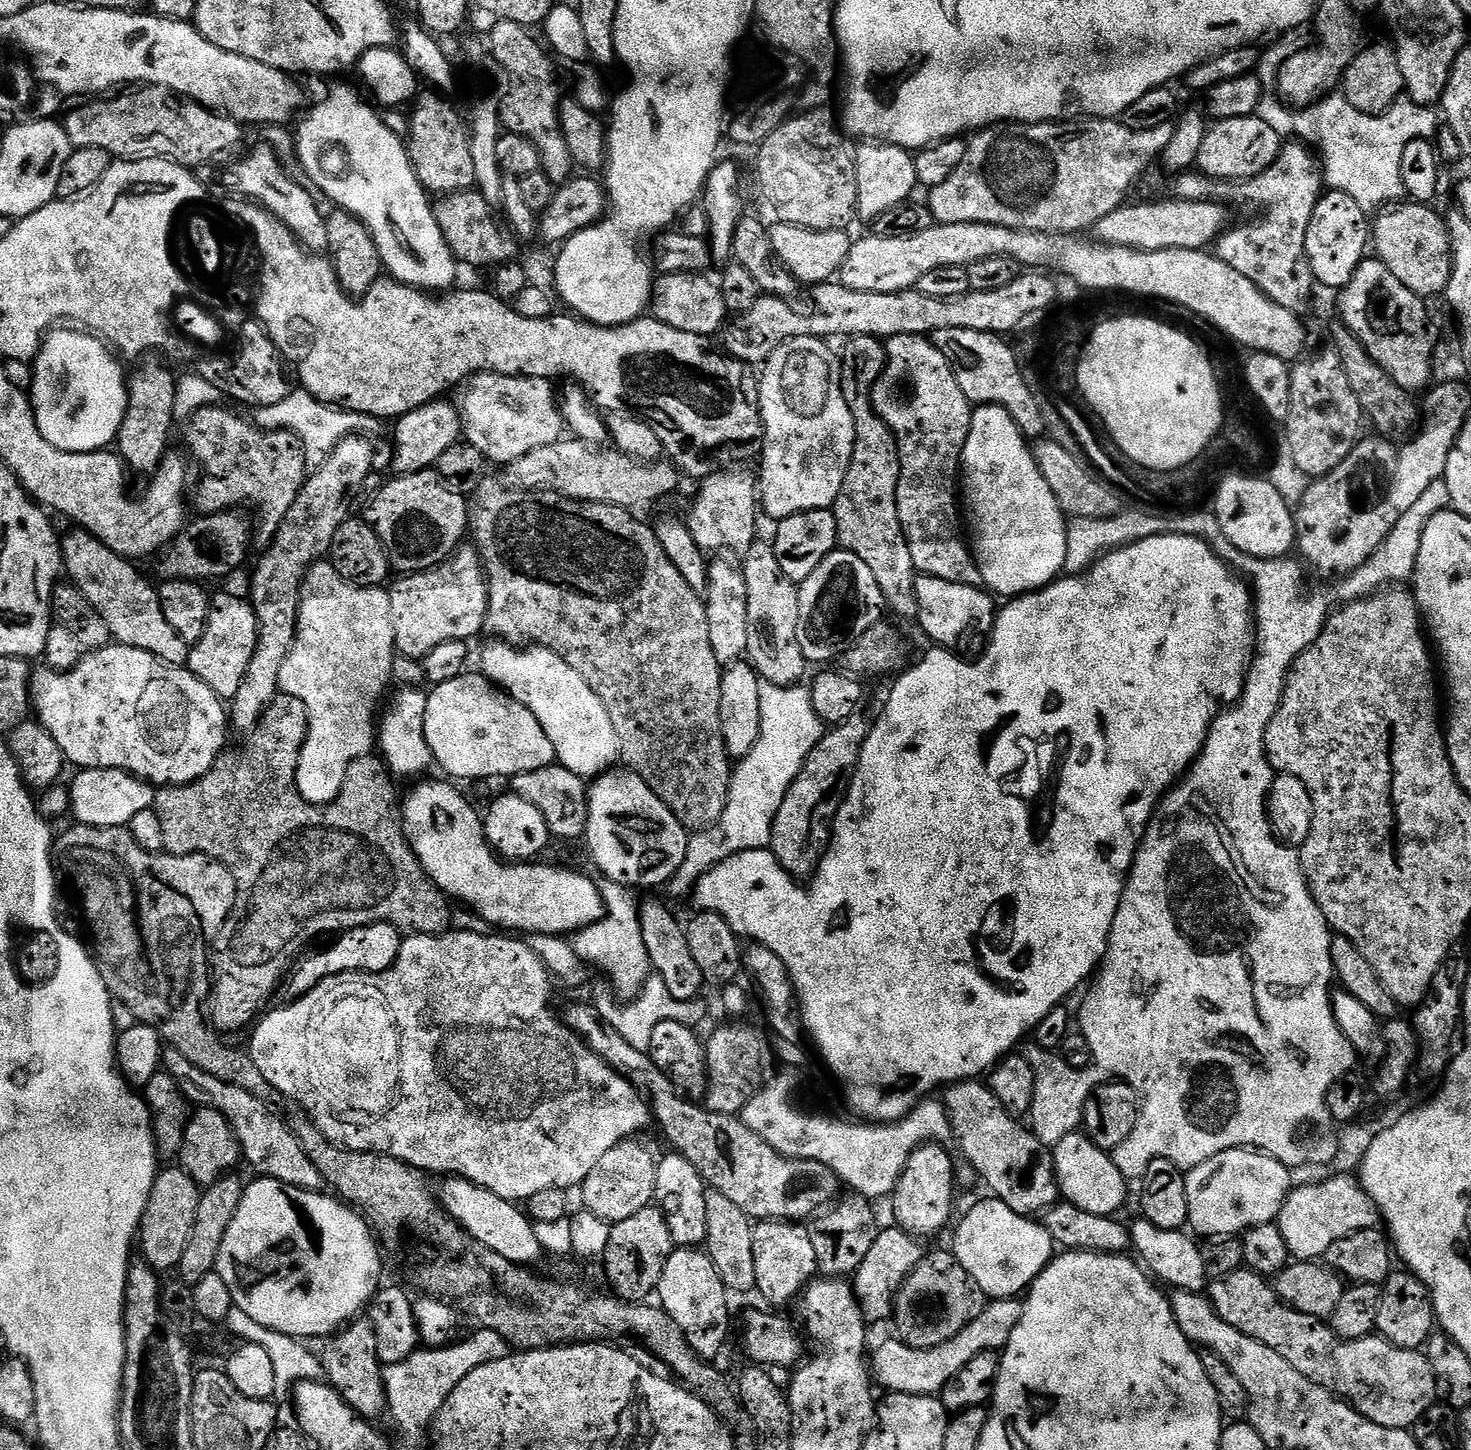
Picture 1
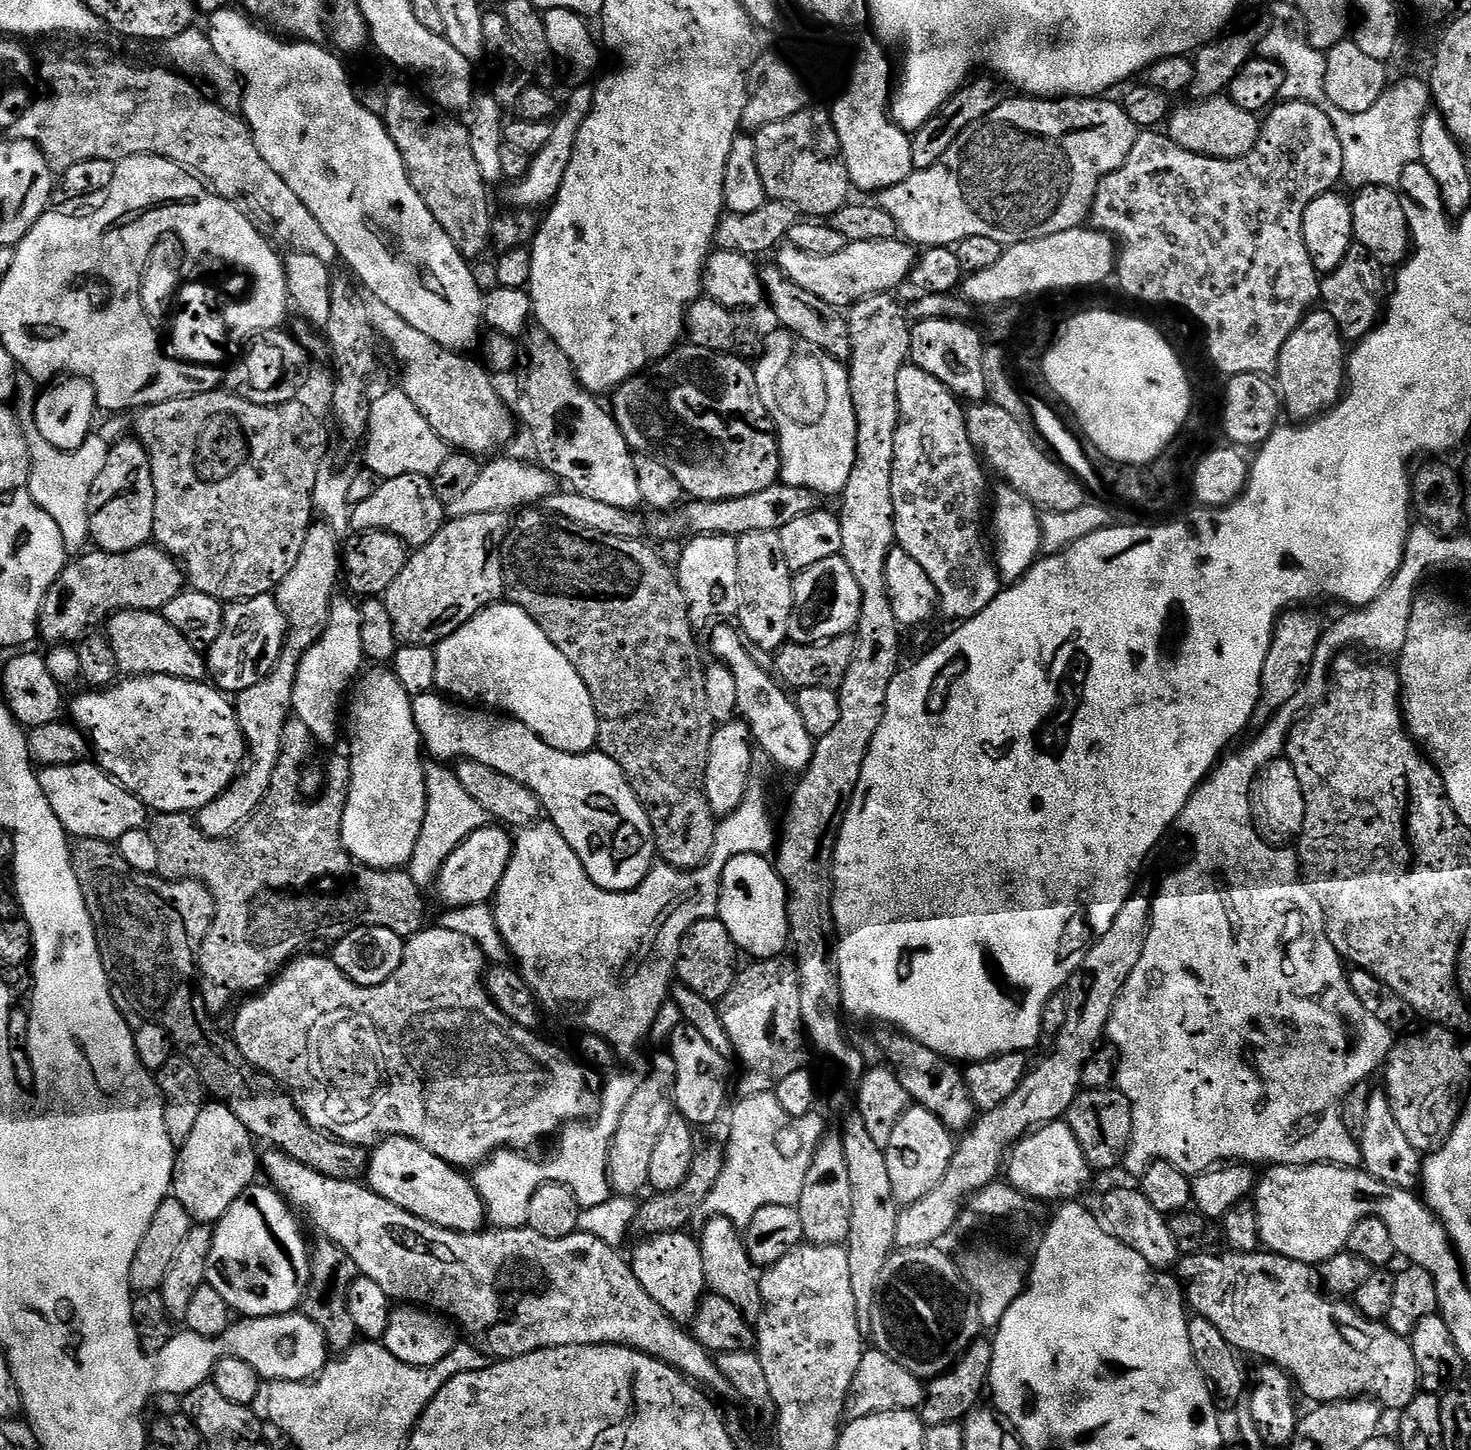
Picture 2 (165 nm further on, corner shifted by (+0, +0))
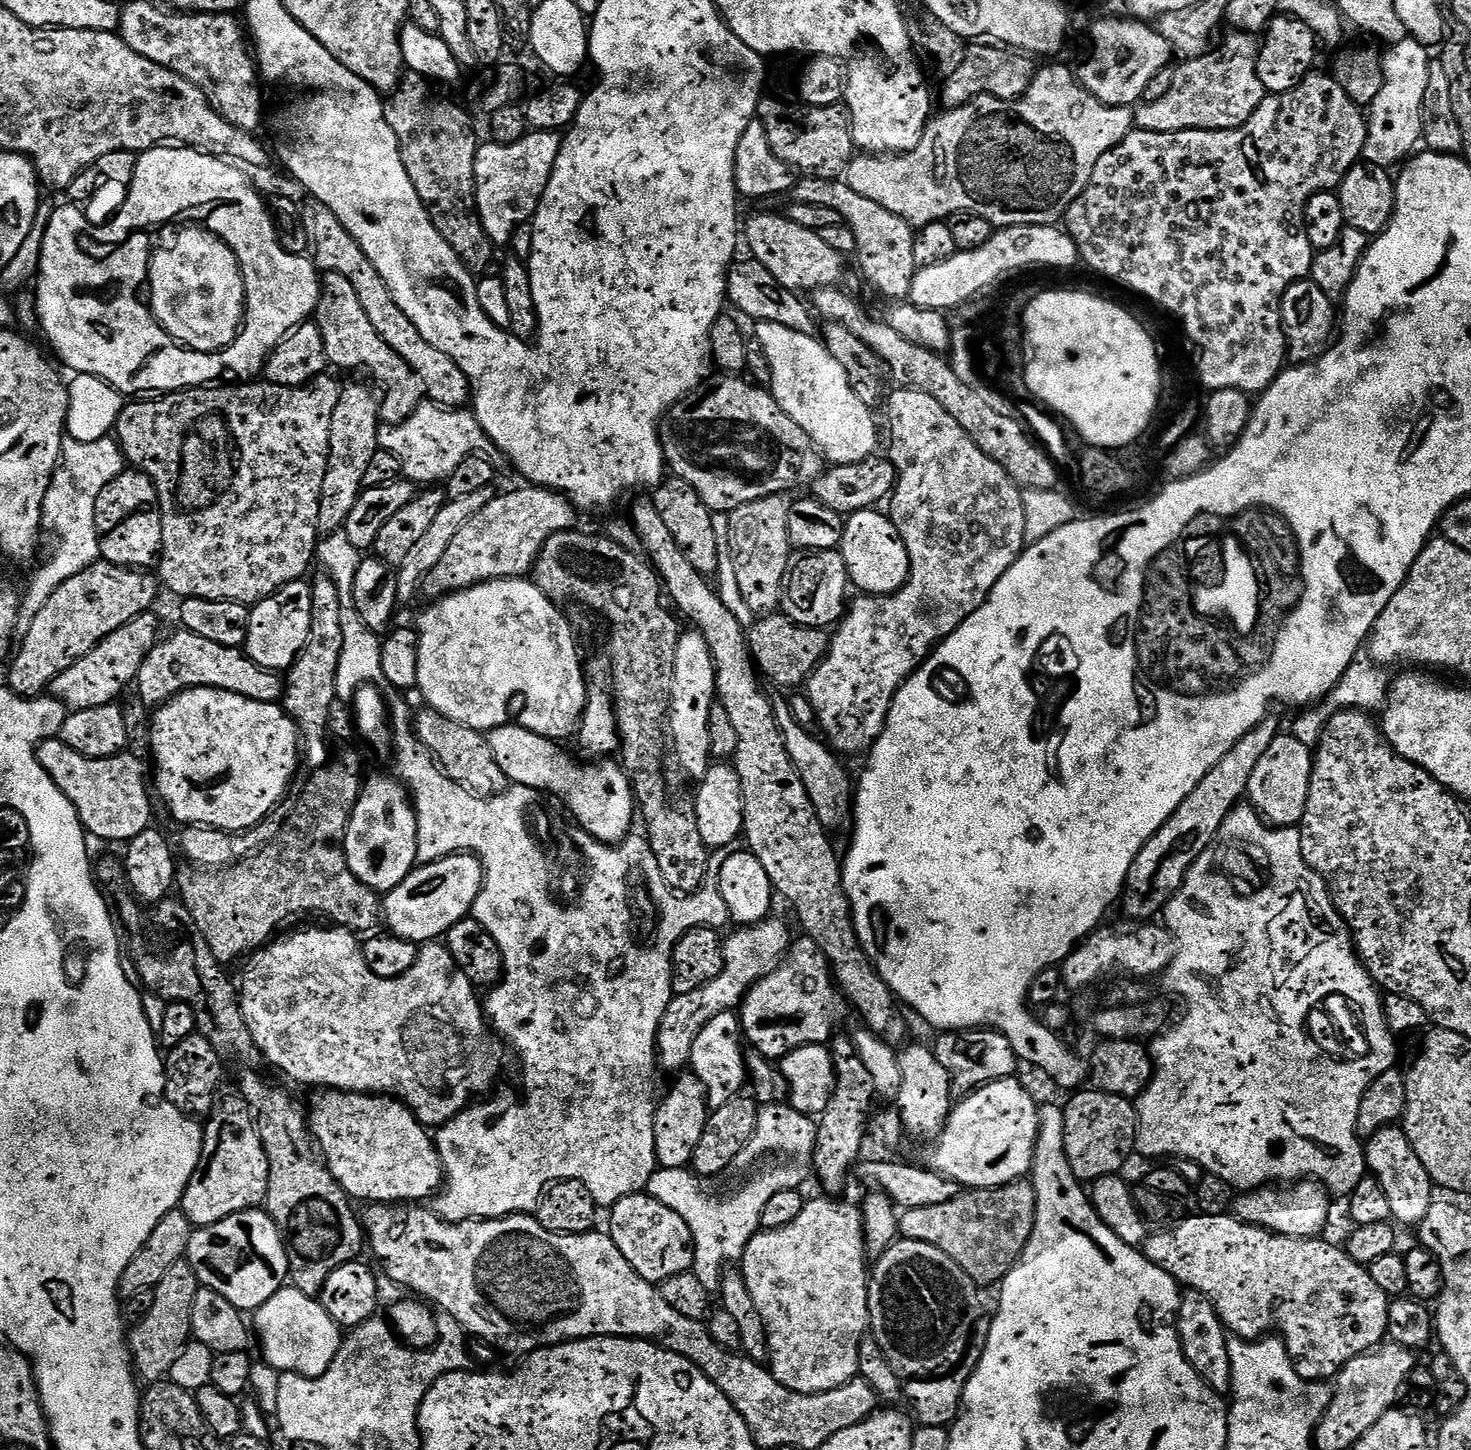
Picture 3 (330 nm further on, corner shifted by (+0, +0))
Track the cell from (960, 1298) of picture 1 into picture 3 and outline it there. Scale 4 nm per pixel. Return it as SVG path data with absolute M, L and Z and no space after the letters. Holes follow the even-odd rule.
M897 1239L888 1249L879 1253L880 1260L871 1265L868 1277L868 1323L870 1335L882 1346L882 1354L890 1358L890 1366L902 1378L932 1378L960 1363L968 1353L972 1332L982 1319L981 1289L938 1246L917 1240Z

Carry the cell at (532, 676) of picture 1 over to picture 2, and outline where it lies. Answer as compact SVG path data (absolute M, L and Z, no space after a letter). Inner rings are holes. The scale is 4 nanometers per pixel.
M511 602L490 604L474 618L470 618L470 622L466 622L458 630L454 630L454 634L450 634L450 638L446 638L435 645L434 651L436 653L436 688L443 695L449 698L455 698L460 702L485 700L485 702L480 702L487 705L489 709L499 710L501 713L522 721L530 730L538 733L547 744L563 752L590 752L597 747L600 738L600 719L596 716L596 707L594 706L592 695L586 686L586 682L578 674L576 667L566 658L566 654L562 654L562 650L558 650L556 643L545 634L544 627L524 608L520 608Z

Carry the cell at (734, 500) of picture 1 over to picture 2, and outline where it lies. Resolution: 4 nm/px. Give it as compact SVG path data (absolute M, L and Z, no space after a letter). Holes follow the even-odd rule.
M709 534L693 535L680 552L680 565L675 565L676 580L688 603L688 616L693 629L711 629L723 616L735 617L740 611L737 537Z

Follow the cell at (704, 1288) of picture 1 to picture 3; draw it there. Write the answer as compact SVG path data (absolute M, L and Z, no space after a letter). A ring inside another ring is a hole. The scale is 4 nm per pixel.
M650 1194L627 1196L612 1205L607 1227L613 1242L622 1250L622 1258L630 1262L630 1266L642 1278L658 1286L676 1274L691 1272L693 1264L697 1263L696 1247L690 1234L690 1226L670 1206L662 1206Z

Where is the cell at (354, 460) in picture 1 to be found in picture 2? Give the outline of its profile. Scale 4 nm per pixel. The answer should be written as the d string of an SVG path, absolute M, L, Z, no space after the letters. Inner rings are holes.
M325 522L313 523L306 534L302 554L290 574L277 586L274 593L276 601L288 618L288 638L284 643L284 652L274 670L258 686L242 690L235 697L234 707L240 729L246 741L246 767L232 781L232 785L214 802L200 809L196 824L207 836L227 838L260 809L261 802L274 786L272 780L278 773L278 765L284 750L284 737L288 721L293 715L295 680L298 678L299 664L303 656L320 639L327 628L331 616L334 597L337 595L336 583L342 580L342 540L336 537L337 529Z

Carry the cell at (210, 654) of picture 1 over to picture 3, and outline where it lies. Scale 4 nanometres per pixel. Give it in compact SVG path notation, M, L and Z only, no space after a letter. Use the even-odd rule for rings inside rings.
M307 579L282 586L273 596L251 605L248 613L248 633L242 648L258 666L283 673L292 667L306 646L312 629L312 586Z

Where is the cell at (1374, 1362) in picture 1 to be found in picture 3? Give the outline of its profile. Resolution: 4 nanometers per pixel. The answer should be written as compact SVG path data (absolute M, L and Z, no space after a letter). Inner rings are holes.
M1232 1214L1195 1215L1186 1217L1177 1228L1168 1226L1153 1231L1144 1241L1142 1251L1147 1260L1154 1262L1154 1266L1162 1266L1177 1284L1206 1294L1233 1337L1259 1340L1275 1330L1283 1340L1296 1372L1307 1380L1325 1382L1339 1377L1346 1362L1385 1343L1390 1297L1376 1285L1374 1278L1370 1278L1367 1267L1354 1262L1341 1245L1339 1248L1325 1238L1280 1236L1246 1224Z

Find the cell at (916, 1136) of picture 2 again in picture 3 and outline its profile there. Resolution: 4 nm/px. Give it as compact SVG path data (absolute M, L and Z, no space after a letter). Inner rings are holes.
M905 1043L898 1052L902 1066L902 1086L894 1089L897 1104L895 1107L898 1109L905 1133L913 1132L916 1136L935 1138L944 1129L944 1123L948 1121L948 1113L954 1107L952 1079L946 1066L938 1062L935 1051L929 1045L927 1048L924 1044L912 1043Z

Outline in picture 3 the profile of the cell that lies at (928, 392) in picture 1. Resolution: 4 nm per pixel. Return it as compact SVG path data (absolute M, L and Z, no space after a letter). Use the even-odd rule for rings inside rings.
M900 386L895 390L897 392L893 396L891 393L886 400L888 420L892 423L892 453L890 453L890 459L896 468L896 489L894 489L890 497L890 505L892 504L890 515L898 534L902 538L902 542L906 542L906 550L910 554L910 574L907 582L897 592L891 592L888 596L860 594L857 595L856 601L854 601L855 599L851 601L846 614L841 616L835 625L834 631L836 633L834 631L831 633L828 653L824 655L820 665L816 667L806 681L806 695L816 712L818 728L824 731L822 733L823 739L837 753L843 754L845 757L856 756L859 752L861 754L871 752L873 746L876 745L876 740L886 726L890 706L904 682L910 679L919 670L920 665L935 652L936 645L943 642L950 634L954 634L954 630L958 630L958 626L962 626L962 622L966 622L966 618L970 618L970 614L974 614L974 610L978 610L983 606L990 594L990 590L994 590L994 586L998 586L998 578L1002 578L1002 574L1006 574L1006 570L1010 570L1010 566L1014 566L1014 562L1023 554L1026 547L1024 539L1026 534L1026 510L1022 506L1024 493L1020 485L1012 481L1010 474L1006 474L1006 470L1002 470L1002 466L998 466L998 462L994 462L982 450L978 450L978 446L972 441L970 434L966 434L966 430L962 430L962 426L958 421L950 418L950 414L946 414L944 407L935 398L930 398L928 392L907 386Z

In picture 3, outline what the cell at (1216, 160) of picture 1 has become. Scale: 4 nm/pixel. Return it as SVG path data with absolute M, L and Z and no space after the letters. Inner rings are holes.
M1233 31L1232 36L1225 35L1202 58L1183 61L1174 71L1174 83L1170 90L1158 102L1141 103L1134 112L1134 124L1141 132L1181 132L1182 130L1234 130L1241 128L1258 110L1265 98L1262 78L1258 78L1258 54L1260 44L1250 32Z

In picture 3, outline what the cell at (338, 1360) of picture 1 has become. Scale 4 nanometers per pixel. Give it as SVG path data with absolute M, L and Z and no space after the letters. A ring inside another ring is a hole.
M244 1070L240 1076L239 1095L250 1106L256 1122L256 1136L262 1142L268 1159L268 1195L266 1211L268 1217L275 1222L284 1240L284 1249L288 1255L288 1275L291 1287L310 1297L317 1297L322 1286L326 1286L326 1278L338 1270L338 1266L346 1266L357 1259L360 1251L366 1248L366 1233L361 1217L355 1212L353 1201L342 1190L342 1186L330 1174L324 1163L310 1131L306 1112L292 1101L292 1096L284 1088L275 1088L256 1070Z

